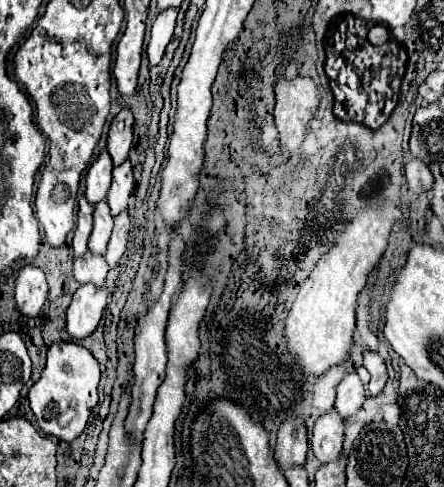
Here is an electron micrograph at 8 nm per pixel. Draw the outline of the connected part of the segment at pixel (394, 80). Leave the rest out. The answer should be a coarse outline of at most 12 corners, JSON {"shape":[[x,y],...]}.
{"shape":[[373,21],[315,29],[335,117],[377,129],[399,101],[407,51]]}

